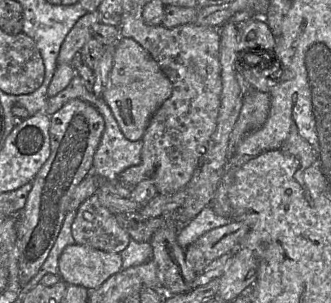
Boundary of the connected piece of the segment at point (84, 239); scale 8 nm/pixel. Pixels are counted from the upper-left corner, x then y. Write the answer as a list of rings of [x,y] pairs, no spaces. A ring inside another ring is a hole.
[[[97,193],[85,200],[77,209],[76,217],[72,224],[72,236],[76,244],[116,253],[122,252],[132,240],[117,221],[116,215],[100,203]]]

